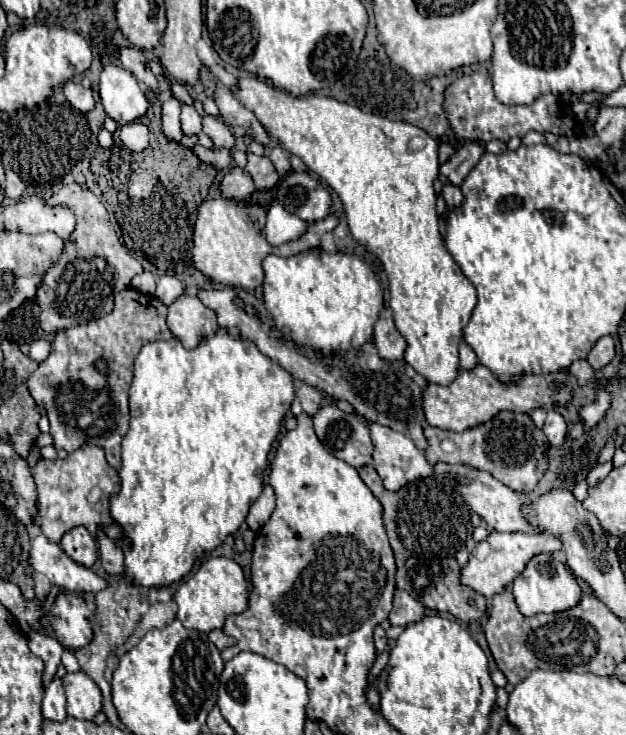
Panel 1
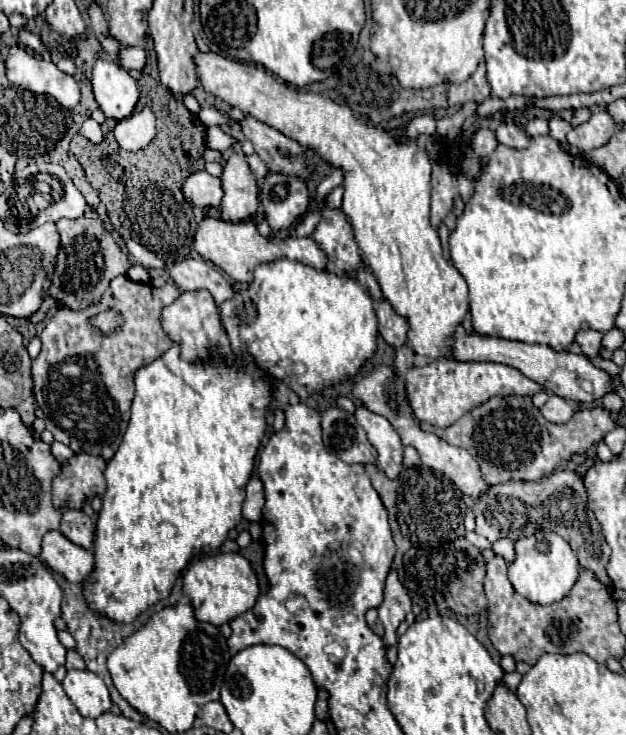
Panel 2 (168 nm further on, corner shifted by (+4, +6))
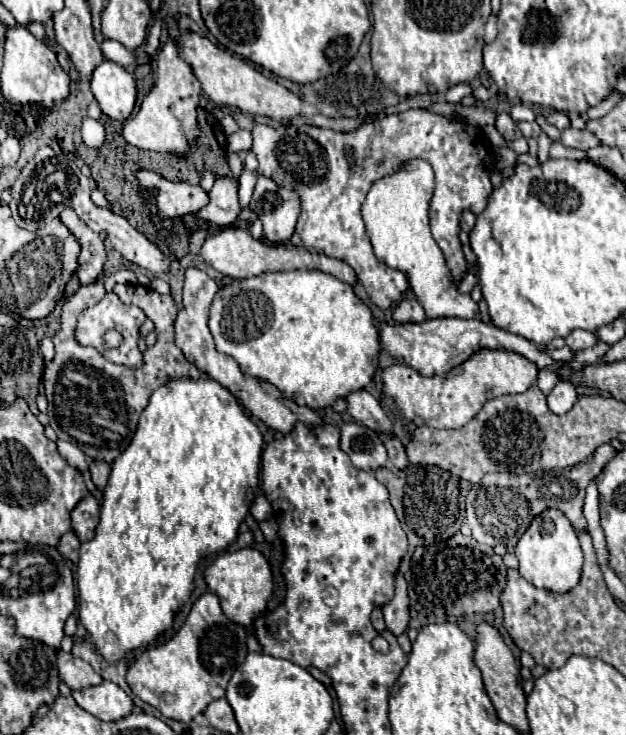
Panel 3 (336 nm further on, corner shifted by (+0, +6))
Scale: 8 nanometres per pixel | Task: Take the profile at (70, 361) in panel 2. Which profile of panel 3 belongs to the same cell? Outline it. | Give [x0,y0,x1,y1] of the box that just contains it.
[44,283,208,463]

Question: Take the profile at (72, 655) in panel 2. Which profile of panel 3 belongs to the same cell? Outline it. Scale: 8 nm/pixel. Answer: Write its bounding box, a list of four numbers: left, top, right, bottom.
[58,651,104,689]

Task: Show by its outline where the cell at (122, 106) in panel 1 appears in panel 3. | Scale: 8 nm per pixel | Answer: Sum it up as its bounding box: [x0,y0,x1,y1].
[90,59,136,121]

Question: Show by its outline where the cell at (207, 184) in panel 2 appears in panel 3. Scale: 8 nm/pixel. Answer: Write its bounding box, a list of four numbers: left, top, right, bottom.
[136,169,208,219]

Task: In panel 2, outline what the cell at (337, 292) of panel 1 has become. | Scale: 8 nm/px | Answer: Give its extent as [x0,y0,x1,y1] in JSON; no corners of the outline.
[220,261,378,399]

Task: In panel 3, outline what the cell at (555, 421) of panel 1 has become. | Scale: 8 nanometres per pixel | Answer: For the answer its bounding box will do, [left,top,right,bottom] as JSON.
[548,381,578,415]

